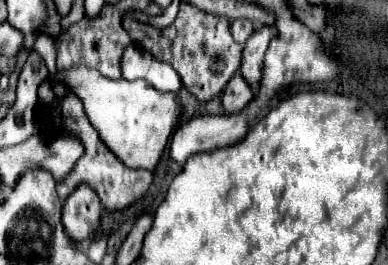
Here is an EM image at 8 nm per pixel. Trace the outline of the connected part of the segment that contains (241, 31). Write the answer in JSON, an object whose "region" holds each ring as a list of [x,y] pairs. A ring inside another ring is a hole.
{"region":[[[236,19],[232,21],[232,37],[238,45],[244,45],[244,41],[248,41],[248,37],[254,33],[254,25],[248,19]]]}

